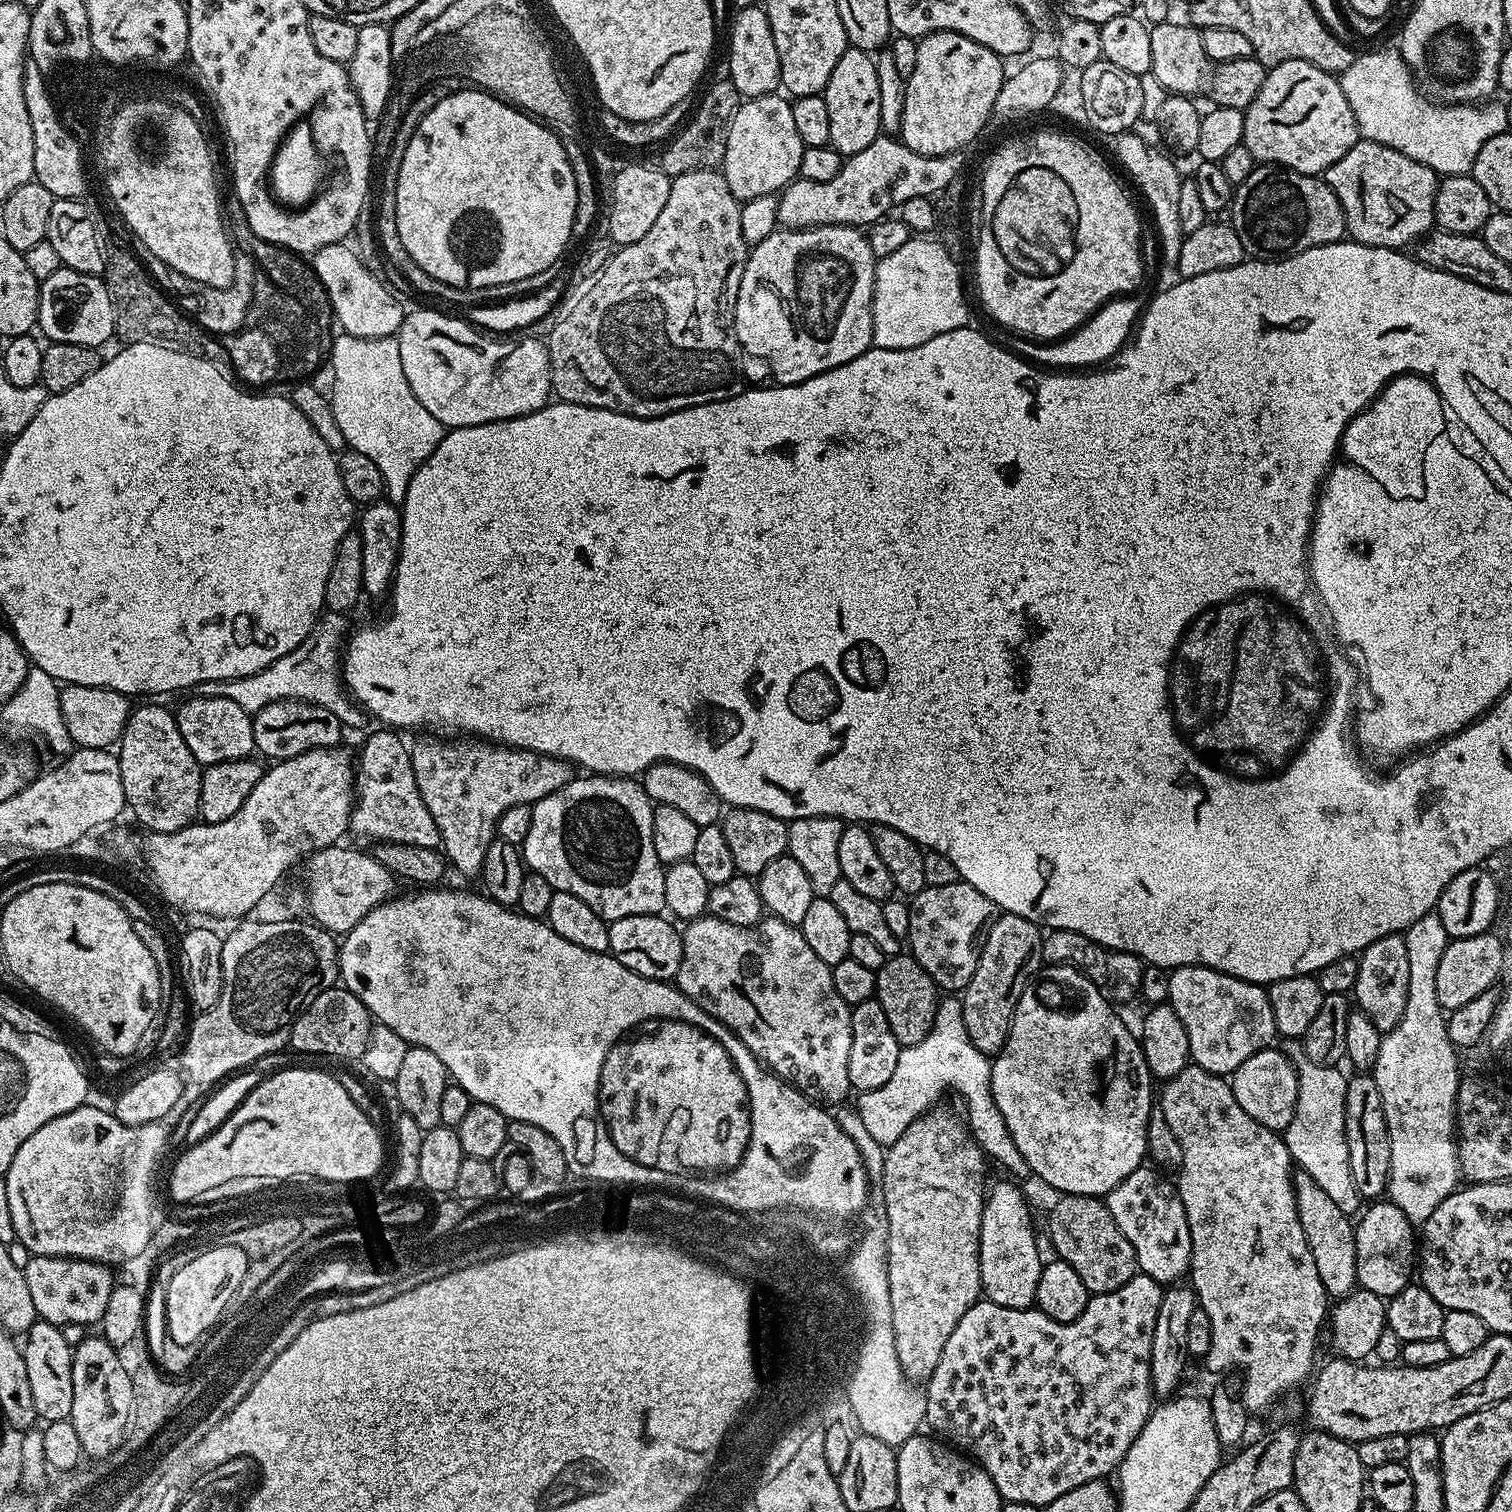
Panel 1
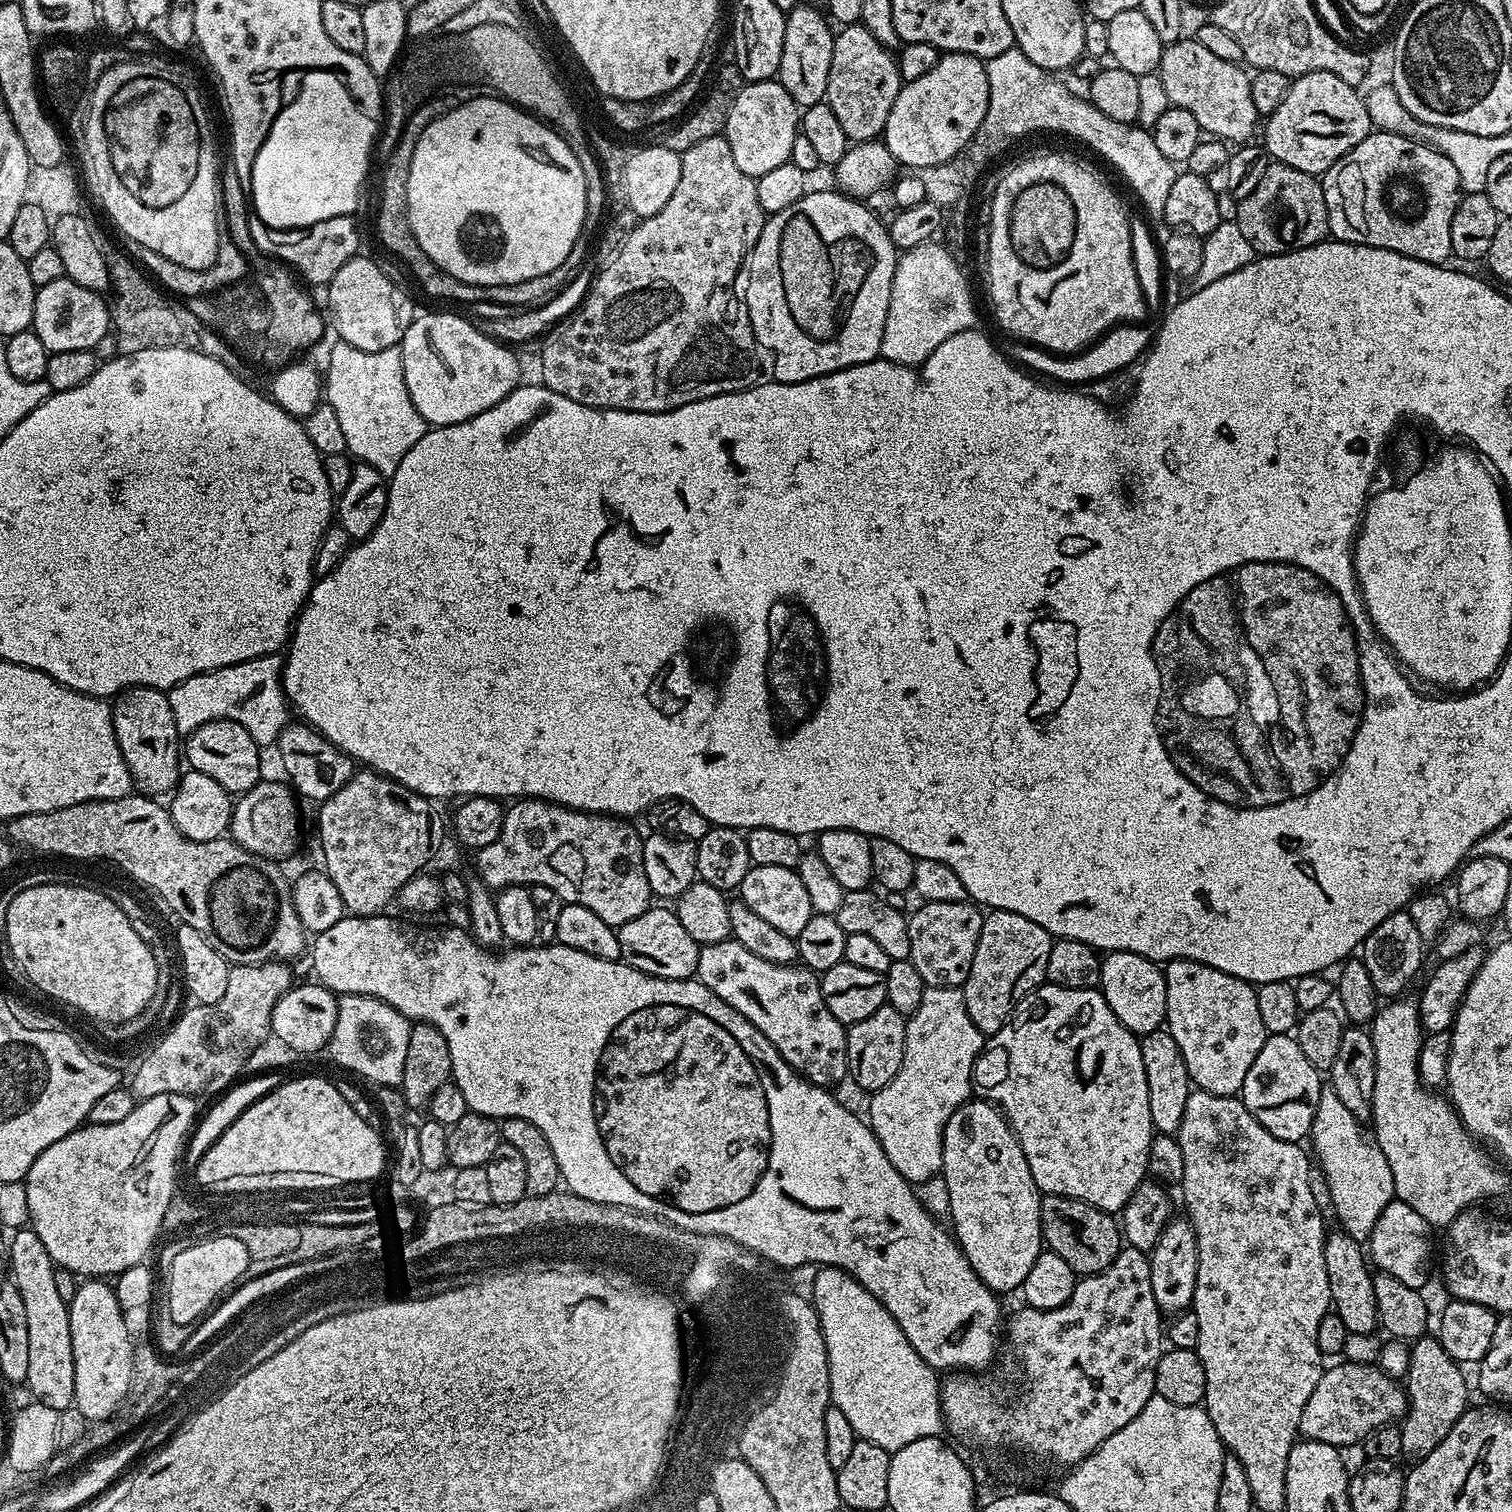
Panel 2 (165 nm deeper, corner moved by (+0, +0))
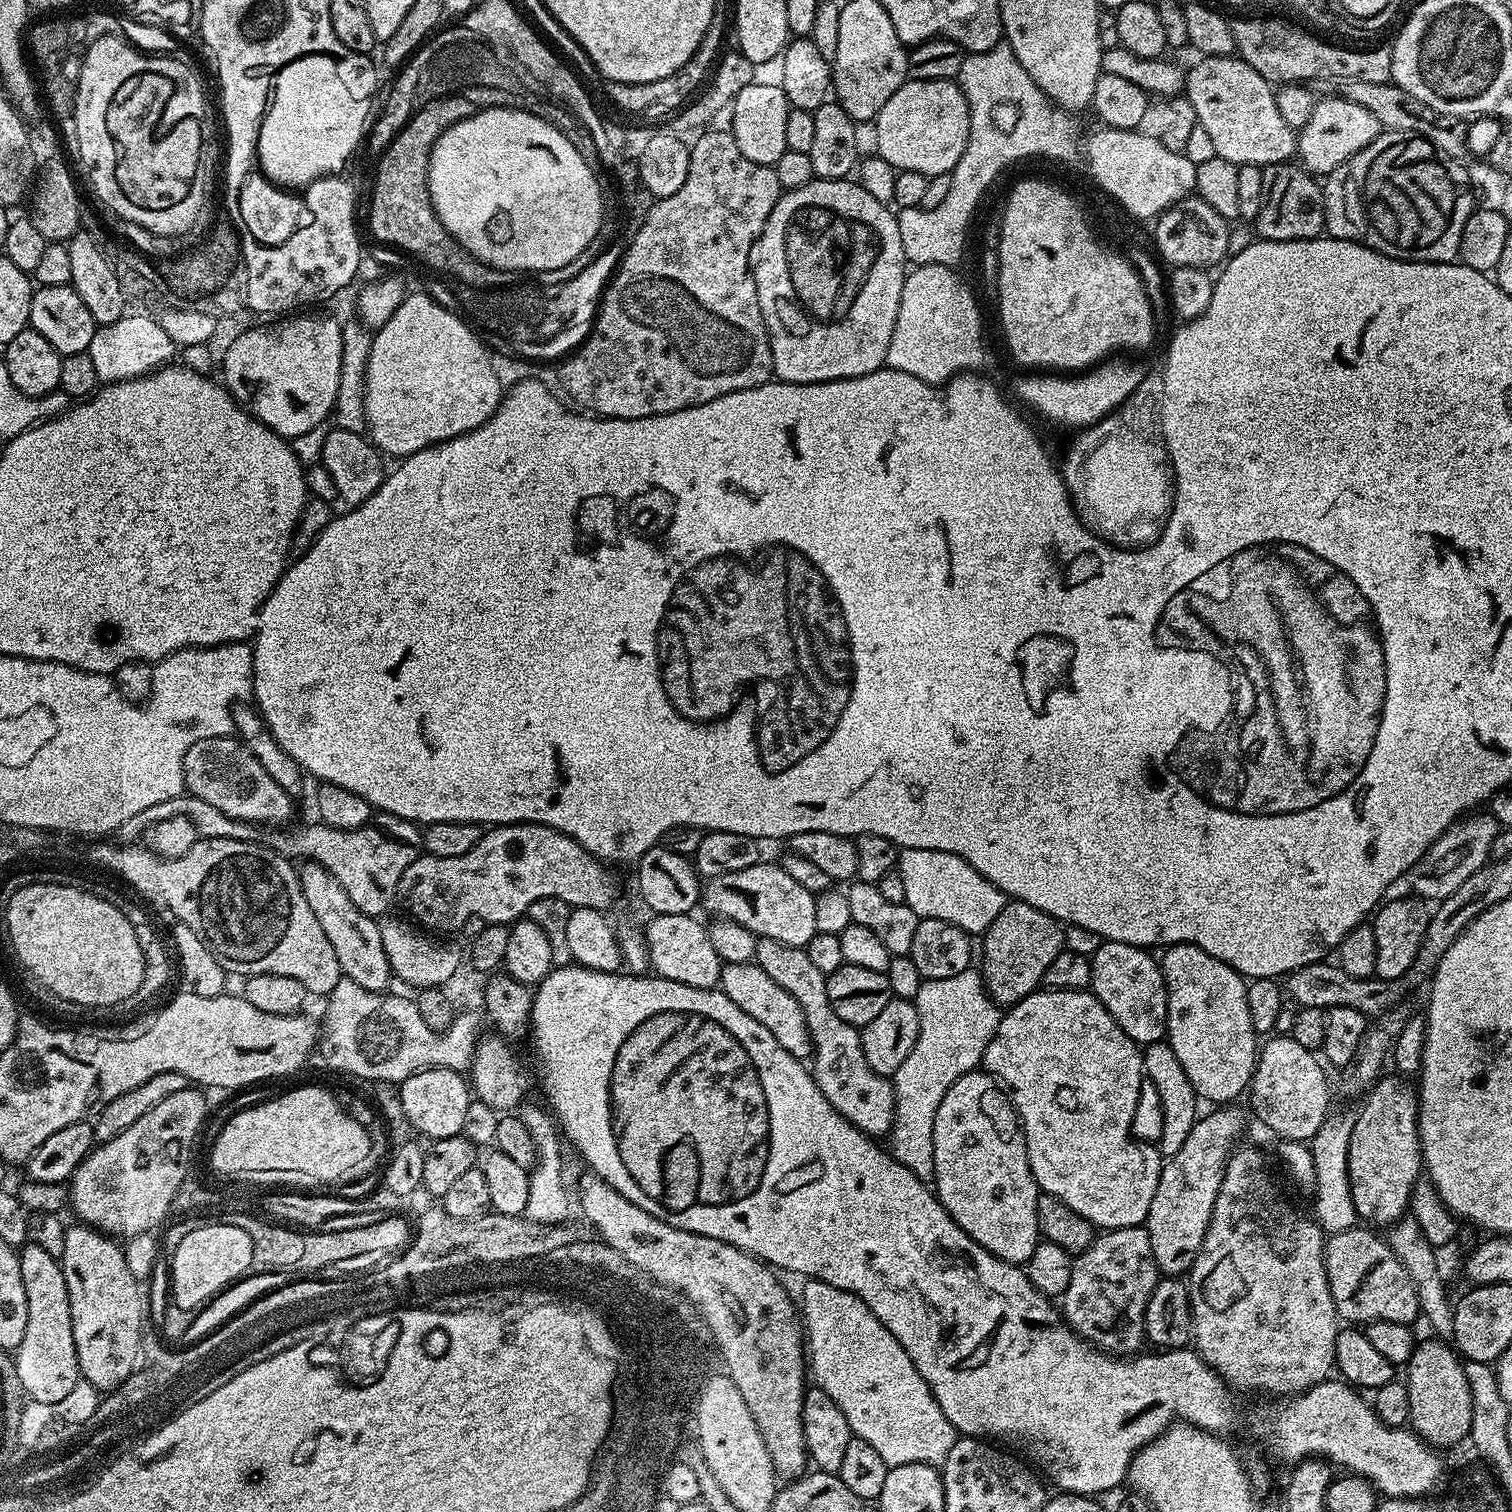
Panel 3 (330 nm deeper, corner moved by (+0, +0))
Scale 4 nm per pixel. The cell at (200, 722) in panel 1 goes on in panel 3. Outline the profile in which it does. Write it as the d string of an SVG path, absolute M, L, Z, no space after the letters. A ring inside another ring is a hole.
M235 735L202 738L198 742L194 742L194 746L190 746L190 750L186 750L184 786L191 795L202 798L202 802L210 802L210 806L222 810L222 814L247 824L284 826L292 816L293 797L288 796L286 790L282 790L282 786L278 786L278 782L274 782L274 778L270 778L270 774L266 774L262 762L258 762L258 758L254 758L247 743L241 742Z

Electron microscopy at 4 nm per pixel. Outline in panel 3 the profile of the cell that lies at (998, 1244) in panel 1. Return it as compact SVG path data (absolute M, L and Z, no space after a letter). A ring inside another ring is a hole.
M983 1070L968 1072L962 1078L958 1078L958 1082L954 1082L950 1086L950 1090L946 1090L946 1098L942 1098L942 1106L938 1106L938 1114L934 1118L934 1170L936 1171L934 1177L935 1195L939 1196L940 1205L951 1214L956 1225L962 1230L966 1230L966 1234L970 1234L970 1238L974 1238L974 1242L978 1242L978 1246L986 1249L991 1256L997 1256L1011 1264L1027 1265L1030 1254L1034 1254L1036 1245L1041 1239L1038 1218L1036 1217L1036 1203L1042 1193L1036 1186L1036 1179L1028 1161L1024 1133L1017 1117L1016 1109L1012 1107L1007 1091L1001 1087L996 1077L989 1076Z

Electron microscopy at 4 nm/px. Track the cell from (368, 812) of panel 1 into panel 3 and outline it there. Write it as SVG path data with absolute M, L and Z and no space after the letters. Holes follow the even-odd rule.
M380 812L373 815L369 823L354 830L338 830L326 823L321 823L319 827L320 840L316 836L307 836L302 830L296 832L296 856L311 858L334 874L342 890L350 894L350 902L354 902L362 914L383 917L383 912L392 903L397 903L402 874L406 874L406 869L424 852L421 825L389 812Z

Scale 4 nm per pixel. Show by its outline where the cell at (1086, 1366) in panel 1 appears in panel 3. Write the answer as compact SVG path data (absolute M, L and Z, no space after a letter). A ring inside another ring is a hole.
M1147 1227L1113 1228L1097 1235L1096 1241L1079 1253L1072 1261L1070 1286L1066 1286L1062 1297L1062 1315L1083 1340L1103 1348L1113 1354L1136 1354L1141 1351L1140 1343L1145 1343L1144 1315L1146 1302L1158 1279L1158 1269L1154 1262L1154 1250L1150 1246Z

